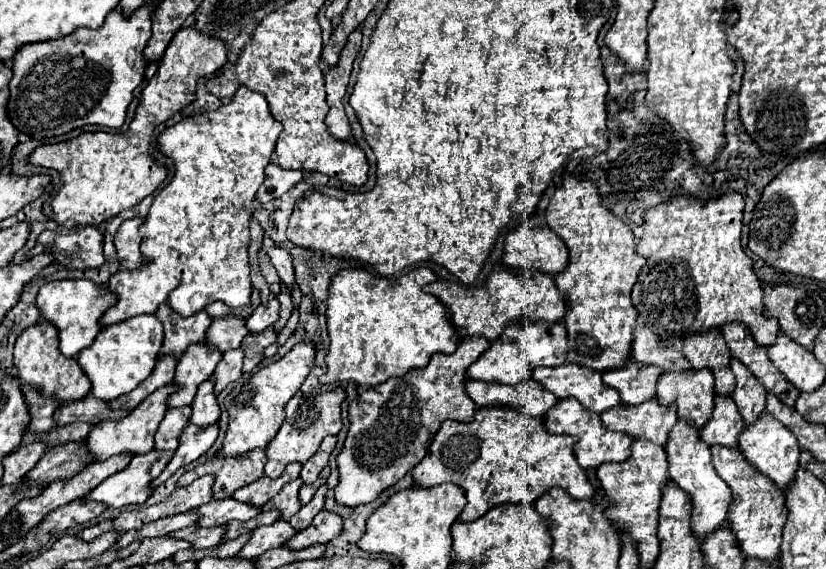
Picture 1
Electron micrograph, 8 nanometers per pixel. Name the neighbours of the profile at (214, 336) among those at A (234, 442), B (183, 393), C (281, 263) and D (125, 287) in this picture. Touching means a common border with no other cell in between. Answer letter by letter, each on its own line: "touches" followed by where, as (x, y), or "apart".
A: apart
B: touches (214, 347)
C: apart
D: apart

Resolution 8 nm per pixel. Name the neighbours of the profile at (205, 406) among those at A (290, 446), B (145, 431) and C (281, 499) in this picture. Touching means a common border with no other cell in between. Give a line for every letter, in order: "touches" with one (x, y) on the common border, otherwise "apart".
A: apart
B: apart
C: apart

